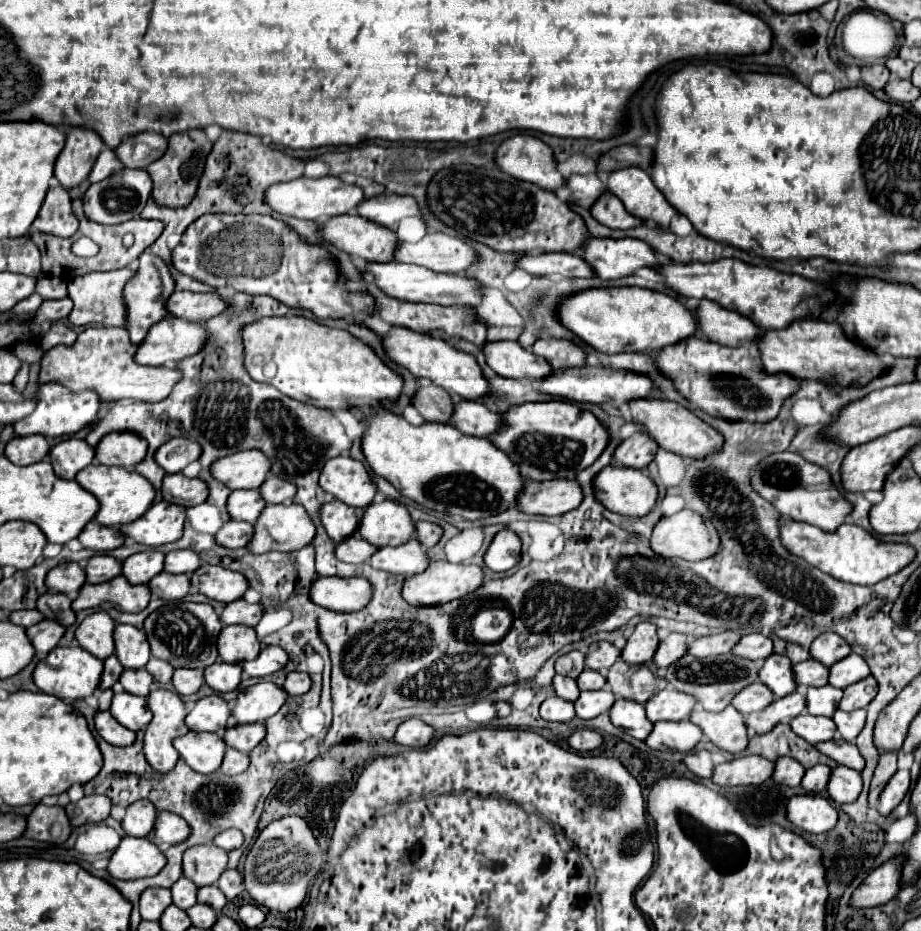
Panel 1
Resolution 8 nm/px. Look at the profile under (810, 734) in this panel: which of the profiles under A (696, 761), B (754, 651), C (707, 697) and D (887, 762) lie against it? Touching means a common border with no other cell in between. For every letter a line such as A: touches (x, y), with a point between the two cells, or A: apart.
A: apart
B: apart
C: apart
D: apart

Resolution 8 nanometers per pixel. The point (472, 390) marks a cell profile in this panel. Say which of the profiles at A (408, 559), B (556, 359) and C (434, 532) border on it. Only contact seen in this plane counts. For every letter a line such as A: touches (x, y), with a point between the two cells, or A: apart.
A: apart
B: apart
C: apart

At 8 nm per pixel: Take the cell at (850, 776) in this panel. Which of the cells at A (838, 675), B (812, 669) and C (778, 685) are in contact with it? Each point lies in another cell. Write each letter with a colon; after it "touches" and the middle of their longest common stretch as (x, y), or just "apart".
A: apart
B: apart
C: apart

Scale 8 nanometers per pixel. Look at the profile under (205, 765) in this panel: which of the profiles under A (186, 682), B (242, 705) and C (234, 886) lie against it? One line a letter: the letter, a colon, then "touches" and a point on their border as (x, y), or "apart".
A: apart
B: apart
C: apart

